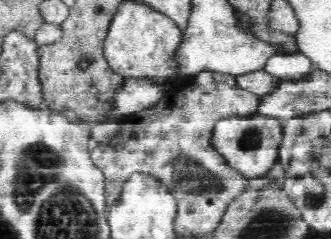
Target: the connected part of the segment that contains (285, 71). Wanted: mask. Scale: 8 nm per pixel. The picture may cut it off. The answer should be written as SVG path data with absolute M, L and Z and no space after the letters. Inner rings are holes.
M297 50L272 55L263 68L276 78L290 79L306 75L312 67L315 67L313 61L305 53Z

